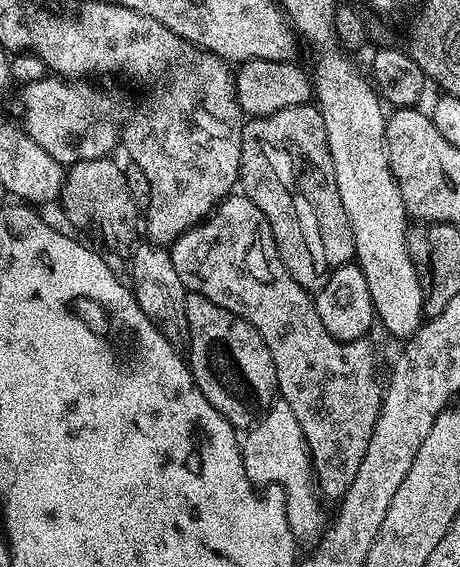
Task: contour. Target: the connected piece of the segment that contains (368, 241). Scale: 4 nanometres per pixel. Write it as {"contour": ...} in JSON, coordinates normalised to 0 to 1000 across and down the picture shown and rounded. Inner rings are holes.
{"contour":[[[713,97],[687,118],[687,132],[676,134],[683,155],[683,182],[696,190],[700,213],[709,220],[709,242],[717,277],[726,284],[726,312],[735,319],[735,347],[743,347],[743,369],[752,369],[752,383],[761,390],[761,404],[770,411],[770,462],[787,474],[796,489],[796,504],[804,508],[809,543],[817,549],[817,563],[852,591],[863,591],[870,601],[883,601],[913,578],[922,547],[926,517],[917,508],[904,471],[887,453],[880,422],[891,399],[891,381],[878,367],[848,298],[843,272],[835,266],[835,219],[839,196],[830,176],[813,159],[811,148],[774,127],[759,99]]]}

